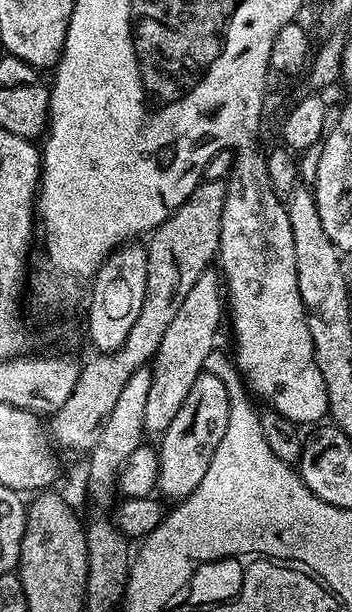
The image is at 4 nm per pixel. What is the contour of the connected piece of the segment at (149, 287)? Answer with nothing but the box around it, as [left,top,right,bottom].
[50,179,227,453]

